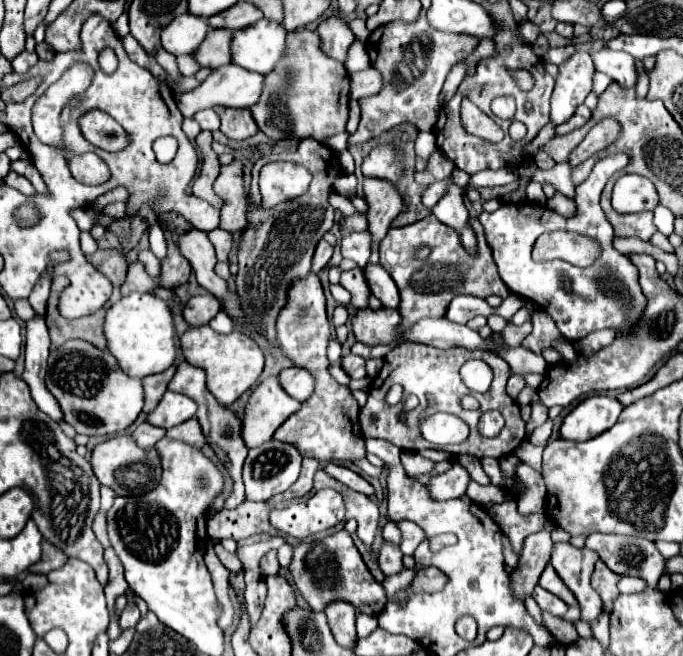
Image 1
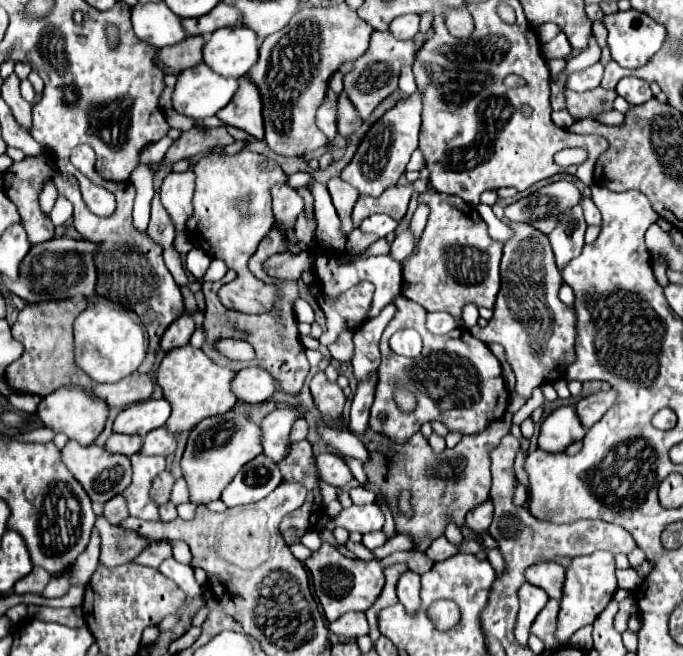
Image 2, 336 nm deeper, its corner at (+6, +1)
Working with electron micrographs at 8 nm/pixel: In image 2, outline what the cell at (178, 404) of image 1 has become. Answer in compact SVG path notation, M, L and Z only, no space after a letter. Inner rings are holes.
M144 400L122 410L114 420L114 432L120 434L138 434L146 436L146 432L160 428L166 424L170 416L170 402L160 400Z

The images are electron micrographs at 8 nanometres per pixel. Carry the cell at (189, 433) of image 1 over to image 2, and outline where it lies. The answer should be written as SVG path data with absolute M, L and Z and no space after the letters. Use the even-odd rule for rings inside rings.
M166 426L148 432L144 436L144 446L140 450L142 454L160 454L160 456L170 456L176 452L176 436L168 432Z

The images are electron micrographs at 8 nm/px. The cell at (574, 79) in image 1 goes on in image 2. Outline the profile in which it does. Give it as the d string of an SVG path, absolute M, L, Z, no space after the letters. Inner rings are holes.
M598 62L582 72L572 72L568 78L566 78L566 88L568 90L574 90L574 92L586 92L586 90L594 90L600 86L602 82L602 72L604 72L604 66Z

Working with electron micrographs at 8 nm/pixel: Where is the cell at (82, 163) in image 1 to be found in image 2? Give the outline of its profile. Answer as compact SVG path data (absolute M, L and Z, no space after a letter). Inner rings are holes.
M94 170L92 182L110 190L116 196L116 202L118 202L116 212L110 218L100 218L100 216L94 216L88 210L88 206L84 204L80 188L78 188L78 180L74 176L66 176L66 174L56 172L52 180L54 180L58 192L74 204L74 226L76 226L76 230L82 234L82 238L100 244L100 252L96 256L96 268L98 268L98 288L96 288L96 292L100 296L110 298L110 300L122 302L126 308L134 310L148 330L148 356L142 362L142 366L138 368L142 374L148 374L152 370L154 356L158 352L158 344L160 344L162 334L166 332L166 328L176 318L180 318L184 314L184 300L182 300L180 288L176 286L170 270L164 264L162 248L158 248L158 244L154 244L146 234L140 234L132 226L134 186L130 182L122 182L122 184L106 182Z

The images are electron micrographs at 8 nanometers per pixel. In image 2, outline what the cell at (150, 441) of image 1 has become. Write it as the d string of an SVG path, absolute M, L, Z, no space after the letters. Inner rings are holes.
M112 434L106 442L106 450L112 454L126 454L132 456L142 448L142 438L140 436L130 436L130 434Z

